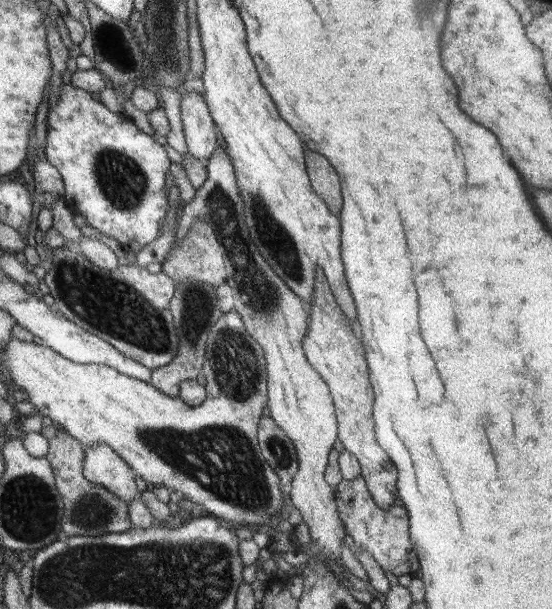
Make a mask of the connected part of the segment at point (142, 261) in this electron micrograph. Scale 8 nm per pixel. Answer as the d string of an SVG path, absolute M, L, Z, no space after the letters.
M171 184L168 194L168 213L164 217L164 223L160 228L158 237L151 241L148 245L145 245L140 251L135 254L134 265L145 267L148 263L161 264L165 256L172 247L174 239L176 237L175 229L177 228L176 211L178 203L181 202L177 186Z

